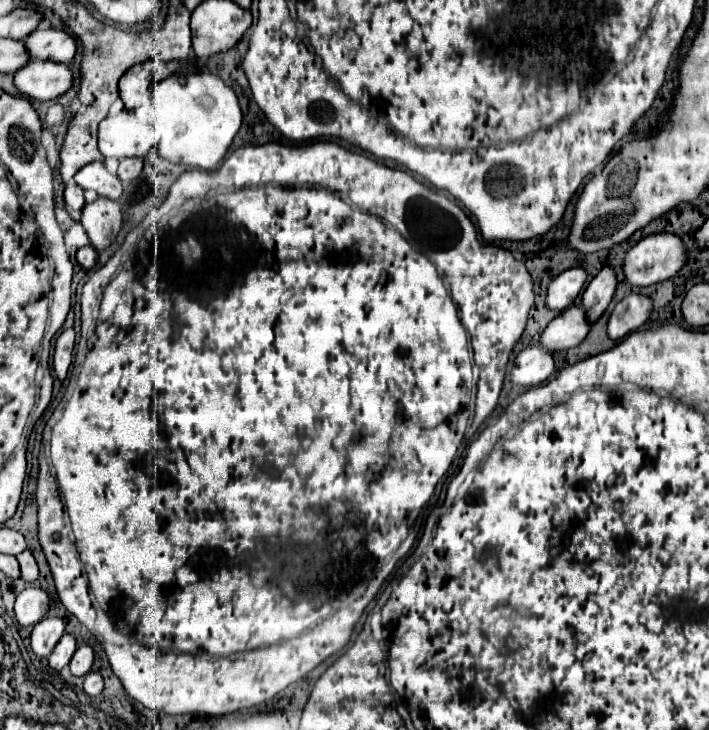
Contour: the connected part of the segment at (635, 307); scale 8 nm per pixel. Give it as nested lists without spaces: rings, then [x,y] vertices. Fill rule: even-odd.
[[[630,294],[616,304],[608,318],[608,336],[620,340],[632,330],[638,330],[650,316],[652,300],[640,294]]]

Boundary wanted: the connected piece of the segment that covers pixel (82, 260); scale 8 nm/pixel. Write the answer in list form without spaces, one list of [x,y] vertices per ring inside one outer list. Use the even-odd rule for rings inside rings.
[[[84,246],[84,248],[78,250],[76,260],[78,260],[78,264],[80,264],[84,270],[92,270],[92,268],[96,266],[98,254],[96,254],[96,250],[94,250],[92,246]]]

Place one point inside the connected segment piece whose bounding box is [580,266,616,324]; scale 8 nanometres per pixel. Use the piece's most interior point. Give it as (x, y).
(597, 296)

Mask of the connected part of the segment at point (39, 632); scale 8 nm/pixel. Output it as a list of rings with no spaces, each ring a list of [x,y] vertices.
[[[44,618],[40,620],[32,634],[30,634],[30,646],[38,658],[48,656],[54,650],[54,644],[64,634],[64,622],[60,618]]]

